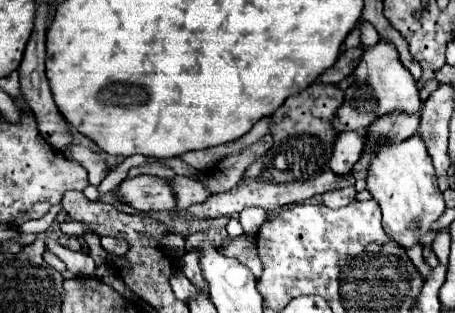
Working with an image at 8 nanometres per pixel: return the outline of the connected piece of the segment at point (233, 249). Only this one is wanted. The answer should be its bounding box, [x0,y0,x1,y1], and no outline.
[222,235,262,279]

